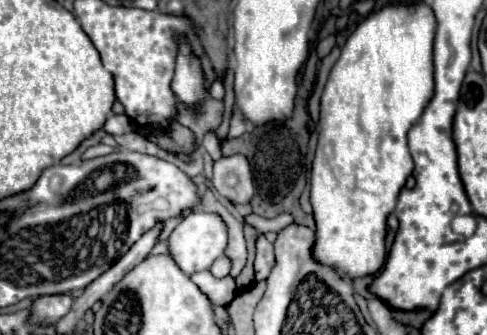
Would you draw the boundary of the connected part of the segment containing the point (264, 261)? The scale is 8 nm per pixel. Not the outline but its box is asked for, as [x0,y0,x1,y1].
[254,234,276,280]

